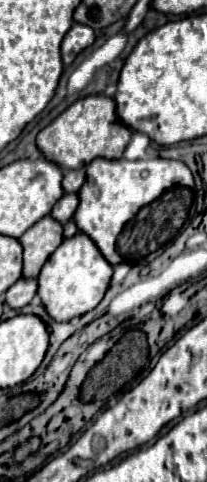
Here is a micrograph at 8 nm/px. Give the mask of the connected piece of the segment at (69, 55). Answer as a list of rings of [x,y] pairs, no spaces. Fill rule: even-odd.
[[[73,23],[73,27],[67,31],[63,43],[61,43],[61,57],[65,65],[71,65],[75,61],[75,57],[87,49],[89,45],[93,45],[95,41],[95,33],[91,27],[83,25],[83,23]]]

